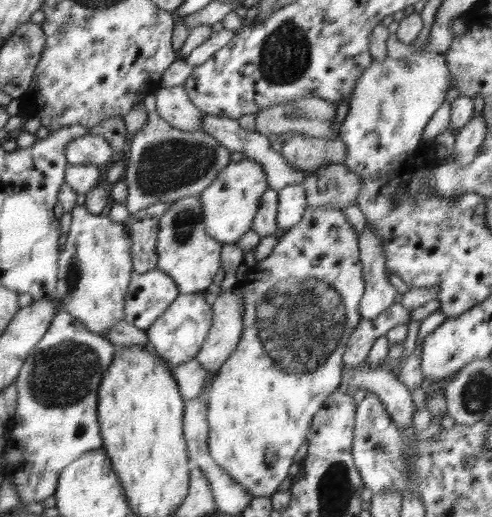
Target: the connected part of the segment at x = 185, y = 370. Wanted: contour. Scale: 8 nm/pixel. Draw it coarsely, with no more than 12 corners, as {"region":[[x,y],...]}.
{"region":[[196,359],[167,368],[184,401],[198,397],[214,379]]}

